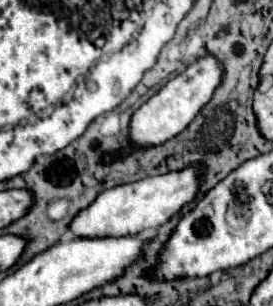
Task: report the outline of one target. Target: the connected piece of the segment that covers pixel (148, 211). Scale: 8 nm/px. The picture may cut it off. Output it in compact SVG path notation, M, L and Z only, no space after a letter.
M192 165L190 169L184 171L146 177L136 183L126 183L106 189L98 193L98 197L70 221L68 229L72 231L74 237L80 239L126 237L126 235L140 235L146 229L156 229L196 197L200 175L202 175L202 165Z

